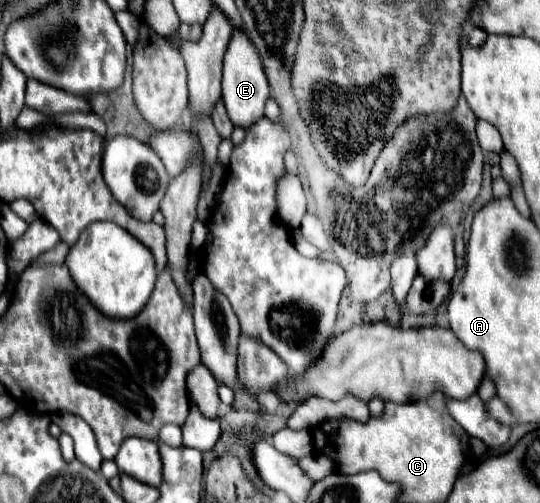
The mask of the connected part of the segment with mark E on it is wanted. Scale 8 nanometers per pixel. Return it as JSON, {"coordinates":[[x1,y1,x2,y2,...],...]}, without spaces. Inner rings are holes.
{"coordinates":[[235,29,223,63,223,101,233,125,245,129,251,127,255,121,259,121,263,117,263,107,267,97,269,97,269,85,259,51,255,49,251,37,247,37,247,31]]}

